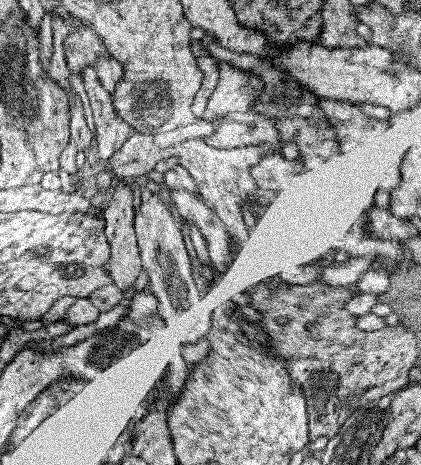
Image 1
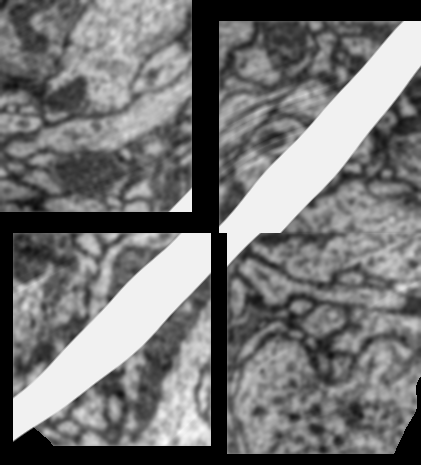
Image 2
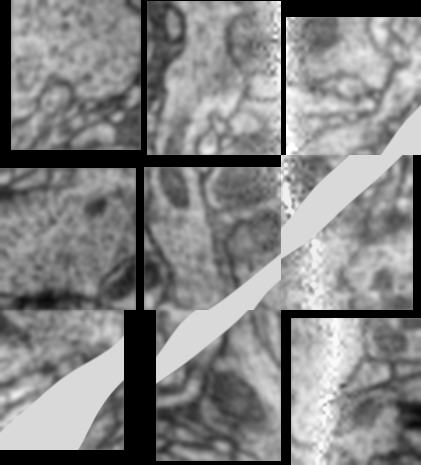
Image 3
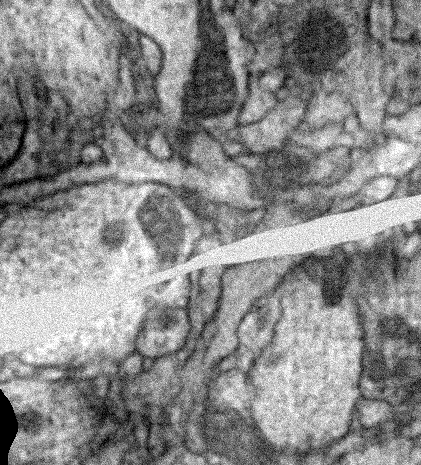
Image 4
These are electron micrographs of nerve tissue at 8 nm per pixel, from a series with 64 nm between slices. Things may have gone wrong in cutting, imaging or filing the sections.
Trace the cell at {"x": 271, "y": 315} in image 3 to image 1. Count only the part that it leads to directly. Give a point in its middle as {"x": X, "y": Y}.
{"x": 165, "y": 258}

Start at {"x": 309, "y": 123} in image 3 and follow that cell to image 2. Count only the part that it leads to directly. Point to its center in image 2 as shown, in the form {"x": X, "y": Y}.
{"x": 14, "y": 166}

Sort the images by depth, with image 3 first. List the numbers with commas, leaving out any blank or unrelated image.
3, 2, 4, 1

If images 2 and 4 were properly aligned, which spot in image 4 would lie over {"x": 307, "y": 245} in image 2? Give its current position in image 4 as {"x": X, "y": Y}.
{"x": 118, "y": 214}

